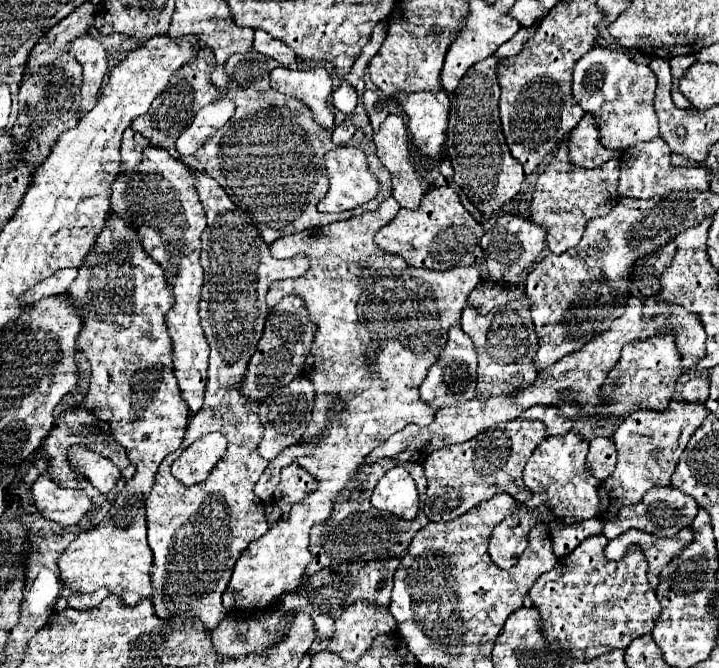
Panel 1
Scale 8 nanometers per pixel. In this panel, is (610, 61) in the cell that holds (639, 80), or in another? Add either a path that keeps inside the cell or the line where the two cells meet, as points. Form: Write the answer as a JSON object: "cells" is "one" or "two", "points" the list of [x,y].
{"cells":"one","points":[[623,71]]}

